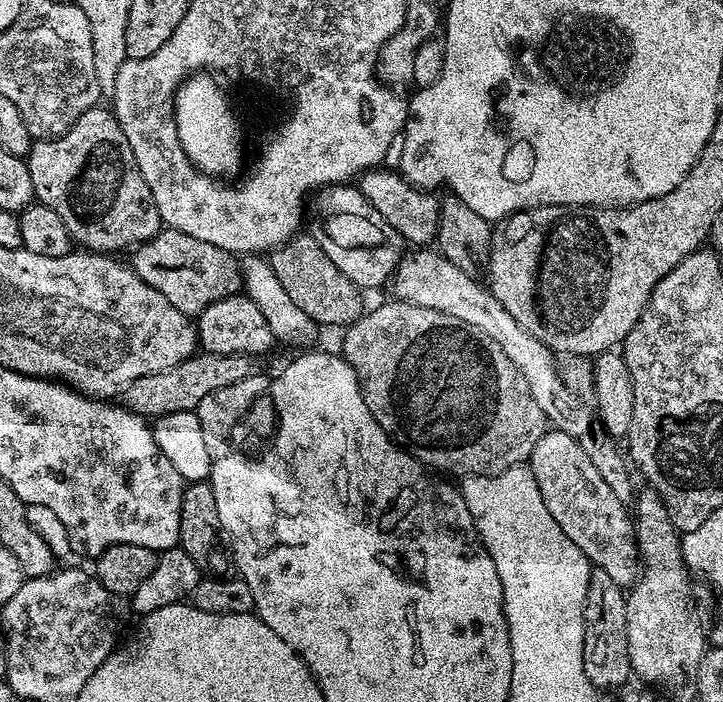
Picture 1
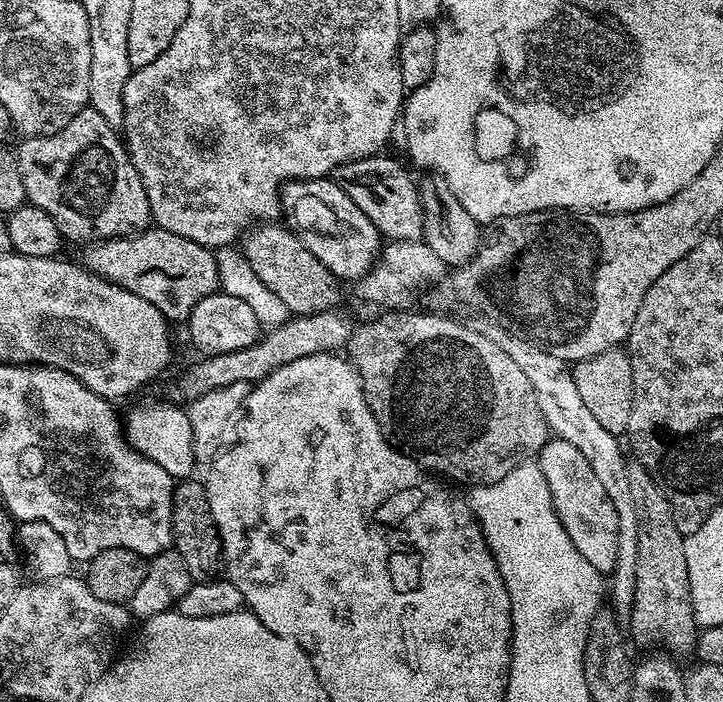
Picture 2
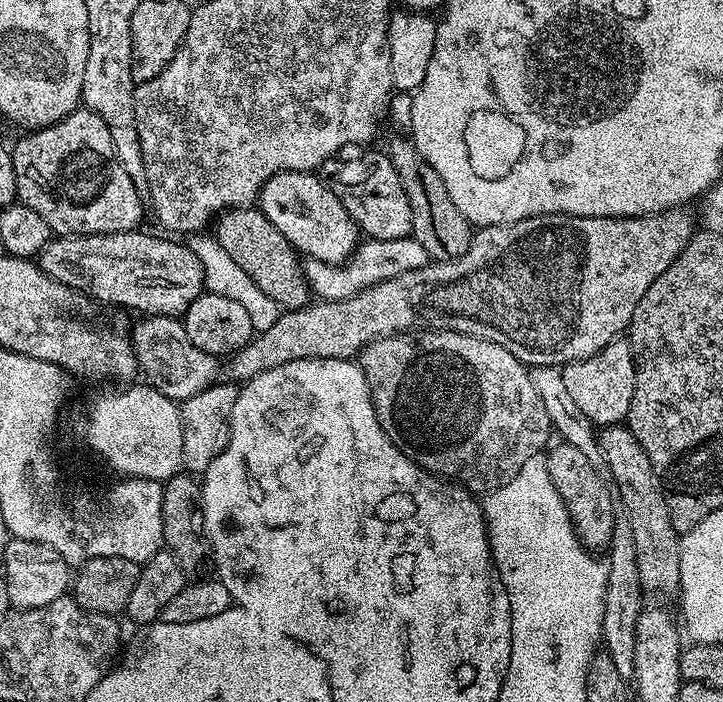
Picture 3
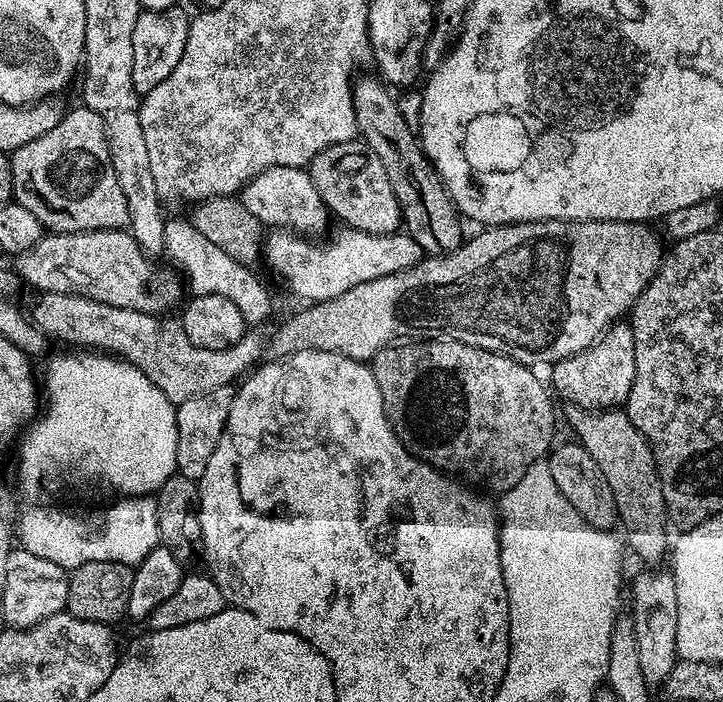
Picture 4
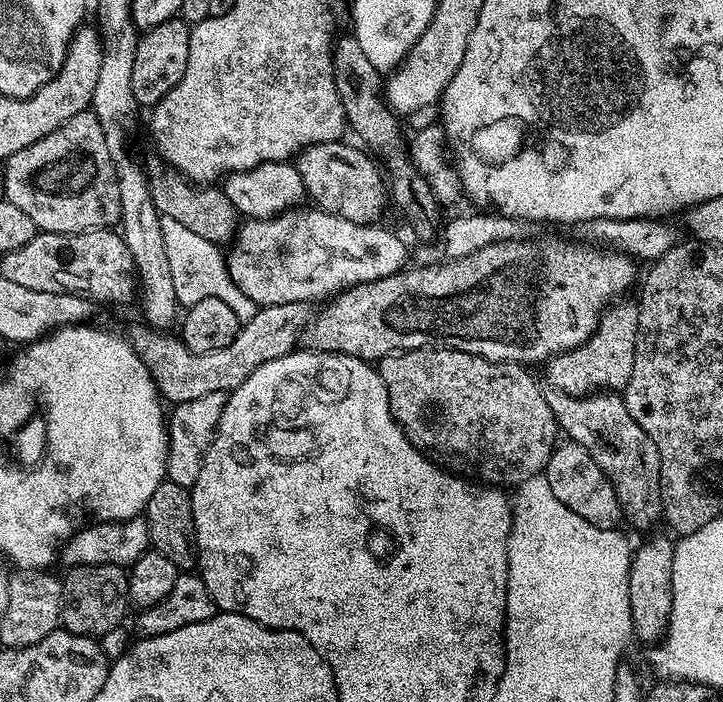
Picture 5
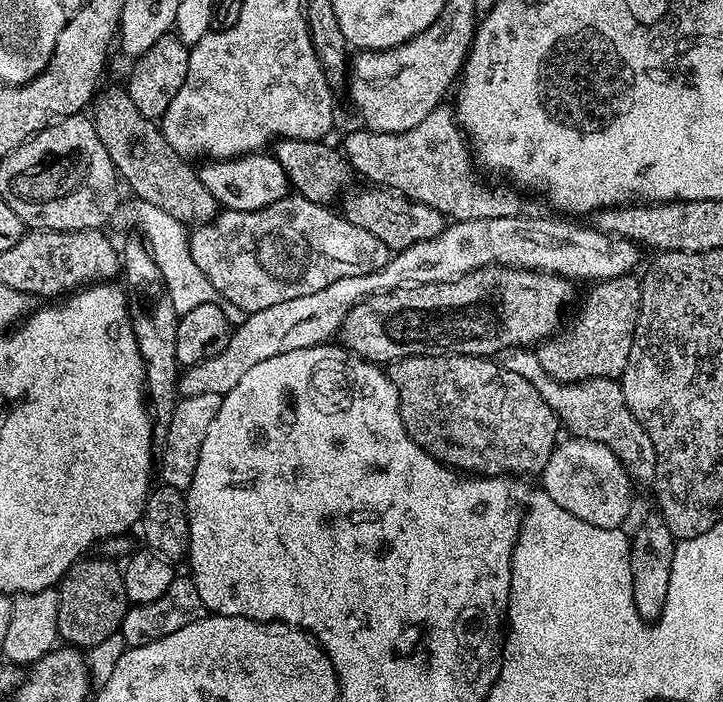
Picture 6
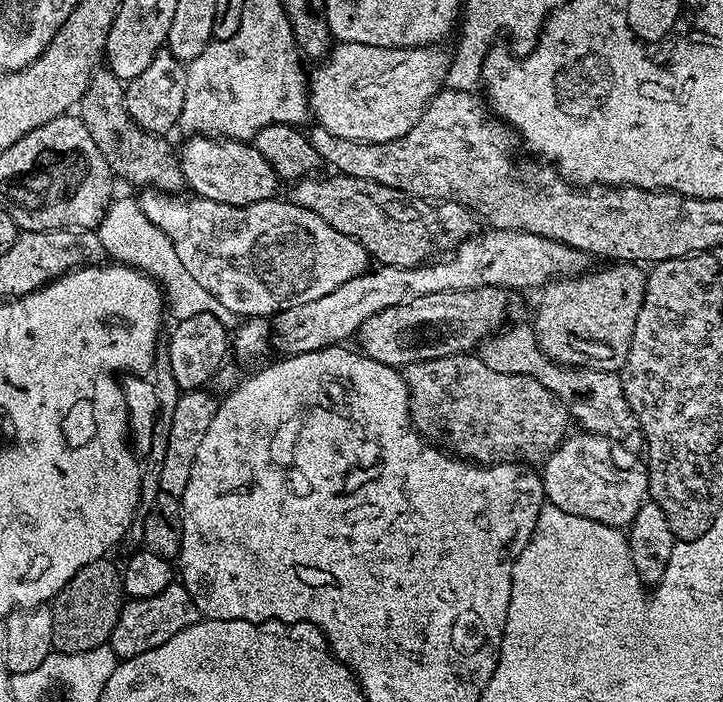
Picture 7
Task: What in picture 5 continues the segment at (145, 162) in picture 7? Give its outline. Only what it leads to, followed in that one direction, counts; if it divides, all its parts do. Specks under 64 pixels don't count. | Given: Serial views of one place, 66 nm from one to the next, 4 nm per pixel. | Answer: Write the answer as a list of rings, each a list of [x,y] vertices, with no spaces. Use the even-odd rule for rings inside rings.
[[[153,158],[146,164],[146,173],[153,204],[161,216],[174,218],[174,222],[186,226],[192,233],[199,234],[217,246],[227,245],[235,237],[238,231],[238,213],[221,187],[193,184],[181,172],[176,172],[159,158]]]

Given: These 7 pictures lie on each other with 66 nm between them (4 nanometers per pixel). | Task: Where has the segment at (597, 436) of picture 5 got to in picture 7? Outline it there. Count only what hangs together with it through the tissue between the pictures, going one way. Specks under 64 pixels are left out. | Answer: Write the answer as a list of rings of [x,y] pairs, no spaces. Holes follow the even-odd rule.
[[[514,324],[497,332],[495,336],[489,336],[480,345],[478,355],[482,362],[486,362],[486,366],[490,366],[490,370],[498,370],[498,374],[533,376],[538,382],[542,382],[542,386],[546,386],[546,390],[550,390],[550,394],[554,394],[554,398],[561,400],[568,410],[569,417],[575,423],[577,420],[581,424],[579,427],[583,431],[590,432],[593,436],[603,436],[604,439],[611,440],[613,445],[619,447],[620,444],[624,448],[637,447],[639,449],[641,447],[644,432],[640,428],[640,423],[634,414],[634,410],[630,410],[630,402],[626,402],[624,383],[621,382],[617,373],[603,372],[593,368],[569,368],[567,364],[554,362],[550,358],[546,358],[546,354],[542,354],[542,350],[536,341],[535,331],[529,325],[527,328],[524,324]]]

